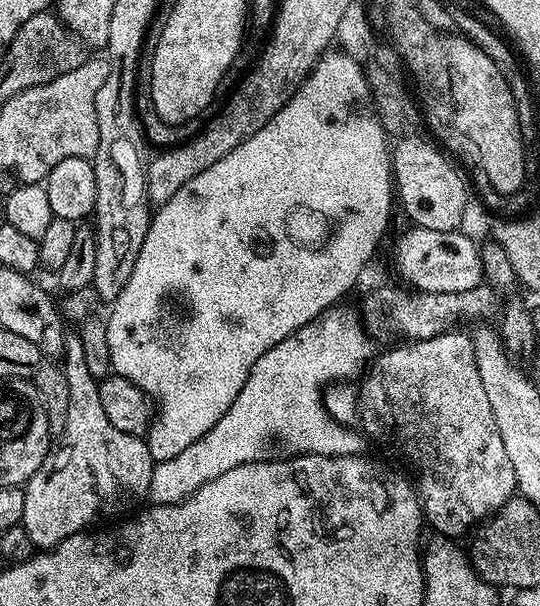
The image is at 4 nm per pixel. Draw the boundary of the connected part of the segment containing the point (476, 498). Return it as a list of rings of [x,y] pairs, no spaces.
[[[449,329],[443,335],[436,335],[430,339],[419,339],[416,341],[405,341],[401,347],[393,347],[390,351],[385,351],[376,356],[368,364],[367,370],[360,376],[359,382],[342,381],[339,383],[330,383],[323,391],[323,402],[330,416],[340,423],[353,425],[359,428],[366,440],[382,443],[385,447],[390,447],[393,451],[398,451],[411,466],[417,470],[417,479],[415,478],[415,490],[417,497],[421,501],[423,519],[426,524],[429,523],[434,528],[436,534],[448,535],[450,537],[461,537],[464,531],[472,532],[474,528],[485,522],[490,515],[493,515],[501,509],[503,504],[513,498],[517,491],[517,482],[515,481],[515,469],[511,469],[511,460],[507,457],[507,448],[503,446],[503,437],[499,437],[499,425],[495,425],[495,413],[491,413],[491,404],[487,402],[487,393],[483,389],[483,381],[479,381],[479,369],[475,357],[472,338],[467,334],[460,335],[459,330]]]

